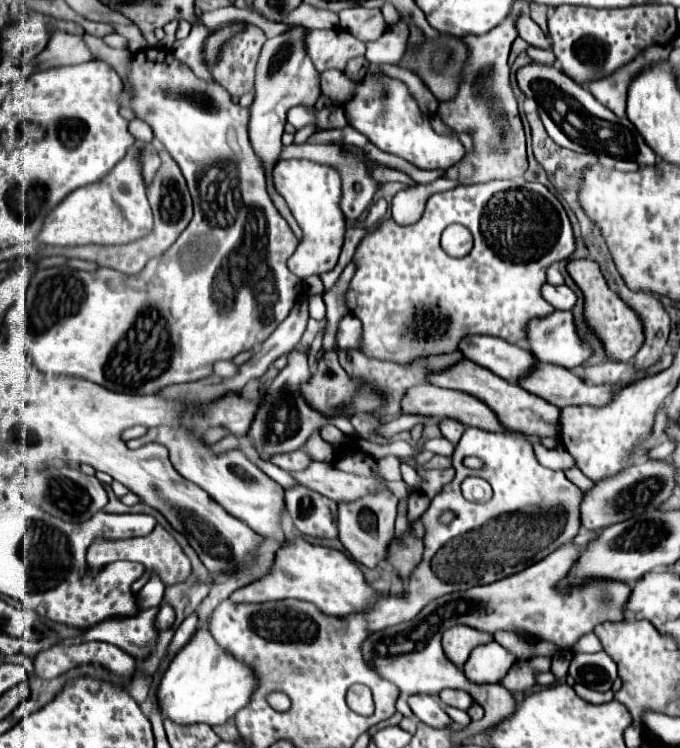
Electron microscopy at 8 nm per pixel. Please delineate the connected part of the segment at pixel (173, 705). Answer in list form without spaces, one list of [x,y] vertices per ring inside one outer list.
[[[203,623],[195,629],[189,643],[173,657],[169,669],[159,681],[157,699],[161,713],[179,725],[207,723],[215,727],[233,719],[235,713],[251,701],[257,685],[259,677],[255,669],[243,661],[237,661],[237,657],[229,657],[229,653],[213,641],[209,625]]]

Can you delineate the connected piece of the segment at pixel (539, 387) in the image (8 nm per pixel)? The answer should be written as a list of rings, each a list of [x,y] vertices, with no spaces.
[[[537,363],[537,369],[521,381],[521,387],[529,389],[529,393],[537,393],[537,397],[547,399],[557,407],[567,405],[605,405],[611,399],[611,393],[621,389],[615,385],[591,385],[581,377],[571,373],[565,367],[551,363]]]

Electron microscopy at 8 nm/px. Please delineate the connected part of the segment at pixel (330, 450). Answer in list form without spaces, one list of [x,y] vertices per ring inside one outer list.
[[[319,433],[311,435],[311,439],[305,444],[305,449],[313,461],[325,461],[325,463],[335,461],[335,447],[325,443]]]

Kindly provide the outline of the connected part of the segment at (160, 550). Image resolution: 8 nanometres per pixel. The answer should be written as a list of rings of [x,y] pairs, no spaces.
[[[157,525],[149,535],[145,537],[131,537],[131,539],[115,539],[115,541],[107,541],[107,539],[97,539],[89,549],[87,549],[87,563],[97,569],[101,565],[107,565],[111,561],[119,561],[119,559],[129,559],[129,561],[137,561],[141,565],[145,565],[145,569],[157,571],[163,579],[165,585],[173,585],[179,581],[185,581],[191,573],[191,563],[185,557],[183,549],[179,547],[179,543],[161,527]]]

